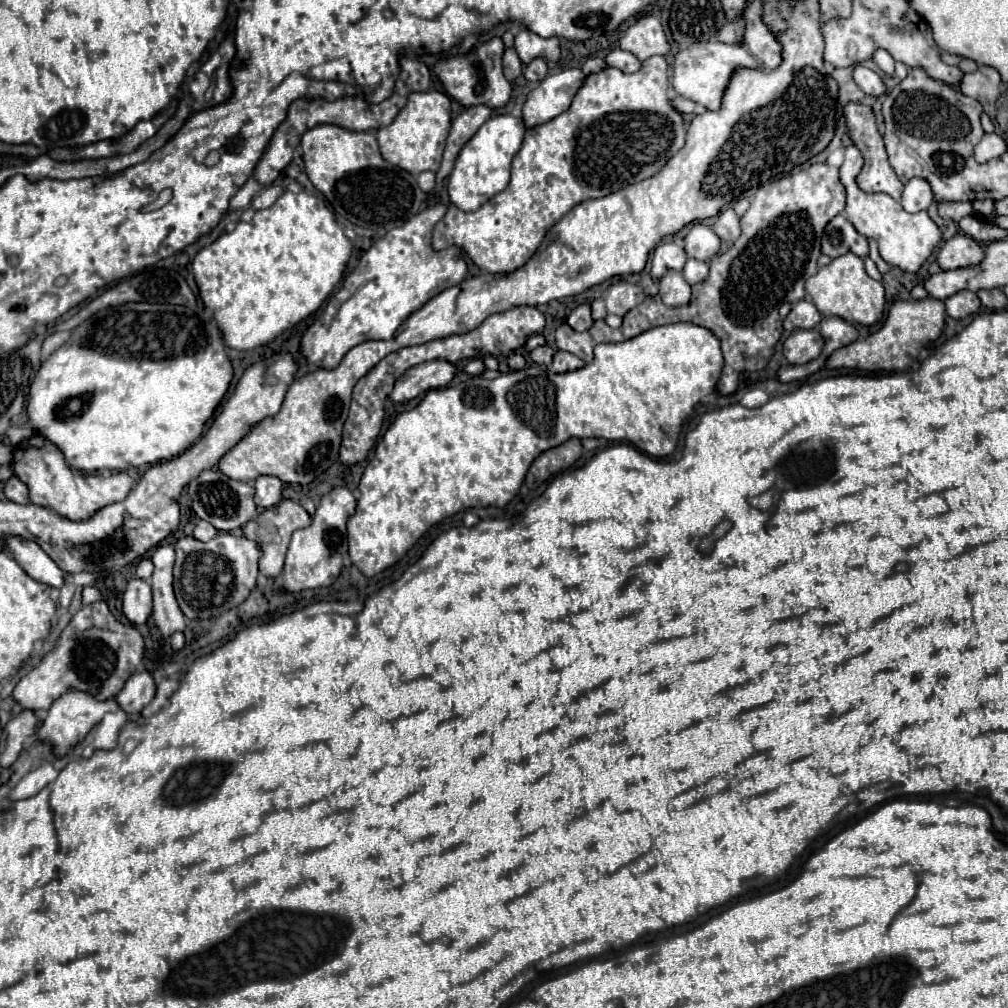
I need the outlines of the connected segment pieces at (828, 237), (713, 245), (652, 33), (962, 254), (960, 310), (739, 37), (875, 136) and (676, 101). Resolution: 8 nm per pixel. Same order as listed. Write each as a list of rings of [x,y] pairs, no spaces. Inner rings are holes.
[[[841,213],[827,223],[821,237],[821,251],[831,259],[845,255],[847,251],[853,251],[859,257],[867,257],[869,247],[867,247],[867,239],[859,235],[855,227]]]
[[[695,223],[685,237],[685,251],[689,257],[699,261],[709,261],[721,247],[717,233],[703,223]]]
[[[653,15],[641,17],[637,23],[633,23],[623,33],[619,43],[623,51],[637,55],[639,61],[645,61],[647,57],[653,57],[653,55],[669,53],[669,43],[665,39],[663,27]]]
[[[955,235],[949,241],[943,243],[937,255],[937,263],[943,271],[947,269],[959,269],[959,267],[969,267],[977,265],[983,259],[983,247],[967,237],[967,235]]]
[[[959,291],[945,301],[945,311],[953,319],[963,319],[971,313],[977,313],[979,307],[981,307],[979,297],[973,291]]]
[[[739,15],[739,17],[735,17],[735,21],[723,25],[723,29],[717,33],[717,39],[721,43],[741,43],[743,41],[743,31],[745,31],[745,21]]]
[[[847,103],[843,107],[843,115],[845,115],[845,121],[847,121],[847,133],[849,133],[849,139],[851,143],[863,153],[863,159],[865,159],[865,165],[861,169],[861,173],[857,175],[857,185],[865,191],[865,193],[887,193],[891,195],[893,199],[901,199],[901,191],[903,191],[903,183],[897,179],[895,171],[891,169],[889,161],[887,161],[887,153],[885,153],[885,145],[883,145],[883,137],[879,135],[877,131],[877,125],[875,125],[875,115],[871,111],[869,105],[863,105],[863,103]]]
[[[671,97],[669,101],[671,101],[671,105],[673,105],[679,113],[693,113],[693,109],[695,109],[695,103],[689,101],[689,99],[685,99],[685,97]]]

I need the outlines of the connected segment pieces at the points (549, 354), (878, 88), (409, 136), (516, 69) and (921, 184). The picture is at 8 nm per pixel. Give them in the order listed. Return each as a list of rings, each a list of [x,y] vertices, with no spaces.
[[[543,345],[543,347],[537,347],[531,351],[531,359],[539,365],[549,365],[553,361],[553,355],[555,355],[555,351],[549,345]]]
[[[857,65],[853,69],[853,79],[855,83],[859,85],[859,89],[865,93],[865,95],[871,95],[871,97],[879,97],[885,93],[885,85],[881,81],[881,77],[877,73],[873,73],[871,69],[867,67],[861,67]]]
[[[425,91],[425,93],[411,93],[407,97],[405,107],[397,113],[391,125],[377,129],[377,143],[381,157],[391,165],[397,165],[413,175],[421,171],[435,171],[439,169],[441,155],[445,149],[445,139],[451,127],[451,101],[441,91]]]
[[[507,47],[503,53],[503,73],[505,73],[507,81],[513,81],[523,73],[523,63],[519,61],[513,47]]]
[[[913,177],[905,185],[901,203],[903,203],[903,209],[909,213],[917,213],[917,211],[927,209],[933,203],[933,191],[931,191],[929,181],[925,181],[921,177]]]

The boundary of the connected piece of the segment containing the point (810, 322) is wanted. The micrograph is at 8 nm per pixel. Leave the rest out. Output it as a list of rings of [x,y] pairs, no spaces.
[[[801,299],[793,305],[791,313],[783,319],[783,329],[813,329],[821,321],[817,307],[809,299]]]

